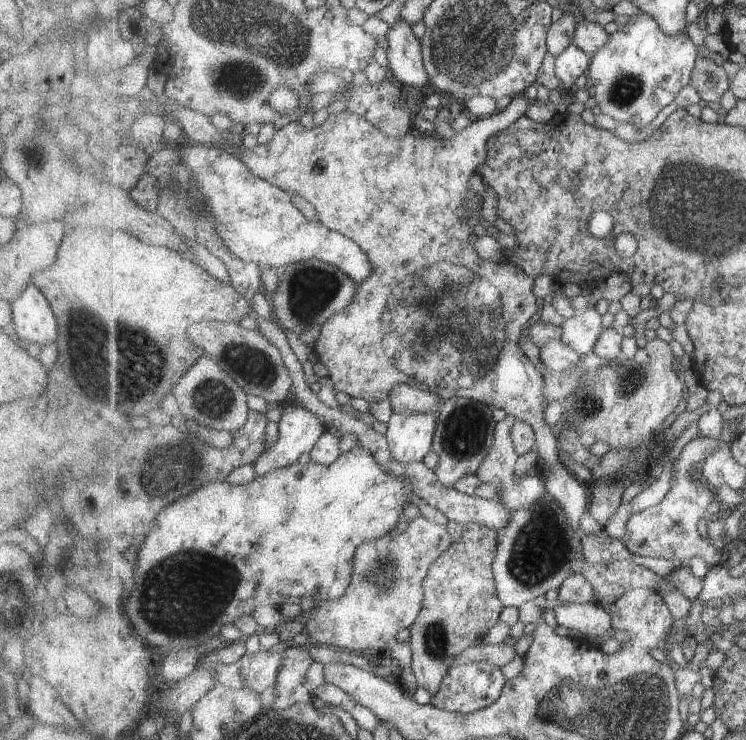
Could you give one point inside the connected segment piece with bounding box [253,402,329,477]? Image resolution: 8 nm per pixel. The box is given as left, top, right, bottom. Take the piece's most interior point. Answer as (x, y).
(299, 428)

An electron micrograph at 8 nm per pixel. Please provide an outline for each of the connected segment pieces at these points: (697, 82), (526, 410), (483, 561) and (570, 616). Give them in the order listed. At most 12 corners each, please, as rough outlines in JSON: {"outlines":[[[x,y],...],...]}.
{"outlines":[[[701,57],[691,86],[706,102],[719,102],[730,89],[725,67]],[[349,111],[231,149],[373,265],[315,346],[337,392],[449,387],[536,431],[535,278],[465,222],[504,111],[449,138]],[[469,523],[431,565],[411,670],[435,694],[500,621],[498,530]],[[598,602],[552,605],[557,624],[583,639],[613,638],[612,614]]]}

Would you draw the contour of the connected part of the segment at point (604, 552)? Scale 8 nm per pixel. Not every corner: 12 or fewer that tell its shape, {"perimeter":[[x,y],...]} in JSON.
{"perimeter":[[605,529],[583,535],[583,552],[589,564],[631,559],[623,539]]}

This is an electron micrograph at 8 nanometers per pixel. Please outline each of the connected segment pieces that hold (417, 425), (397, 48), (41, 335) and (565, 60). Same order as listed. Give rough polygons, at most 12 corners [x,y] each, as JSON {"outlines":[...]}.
{"outlines":[[[433,411],[394,413],[385,434],[394,458],[421,461],[434,450]],[[402,18],[385,38],[392,78],[429,85],[422,39]],[[29,283],[11,302],[16,340],[54,342],[55,317]],[[568,46],[556,56],[564,90],[587,74],[592,54]]]}

